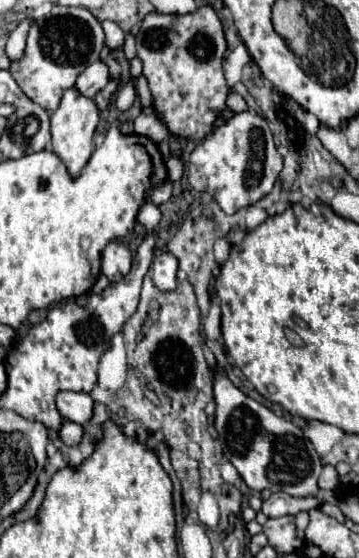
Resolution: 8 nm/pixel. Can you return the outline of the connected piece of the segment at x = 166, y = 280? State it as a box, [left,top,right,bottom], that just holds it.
[152,252,178,290]

